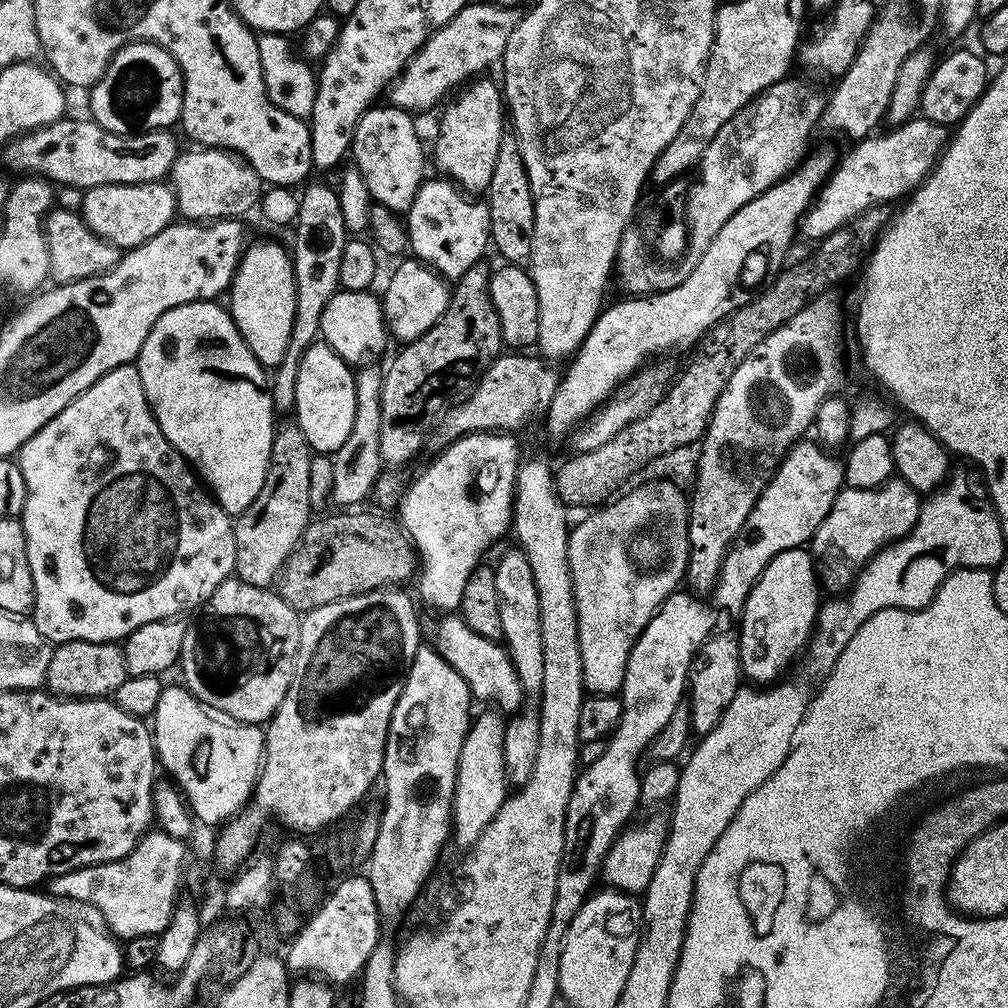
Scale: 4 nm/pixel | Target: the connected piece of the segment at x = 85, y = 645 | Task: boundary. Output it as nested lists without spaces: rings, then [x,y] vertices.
[[[75,640],[57,644],[52,649],[48,666],[47,691],[65,698],[108,698],[127,680],[128,662],[119,643]]]

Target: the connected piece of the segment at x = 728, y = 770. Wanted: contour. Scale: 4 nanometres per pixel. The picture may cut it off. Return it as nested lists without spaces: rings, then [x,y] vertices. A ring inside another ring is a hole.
[[[783,680],[771,686],[741,687],[740,692],[730,698],[730,706],[726,706],[718,726],[699,737],[700,745],[696,749],[693,747],[692,757],[690,752],[683,761],[680,781],[670,804],[672,816],[670,815],[664,853],[654,870],[654,878],[650,878],[648,888],[642,893],[641,921],[646,925],[641,933],[638,949],[635,950],[634,963],[626,984],[670,984],[673,981],[674,970],[684,945],[685,927],[688,925],[689,909],[692,908],[698,870],[702,862],[706,862],[706,854],[714,850],[714,842],[722,838],[722,830],[730,826],[734,814],[738,814],[738,806],[742,806],[742,802],[746,802],[751,792],[762,786],[762,782],[766,782],[766,778],[770,778],[770,774],[774,774],[778,766],[782,766],[792,749],[798,726],[808,713],[810,691],[808,692],[807,686],[796,680]]]

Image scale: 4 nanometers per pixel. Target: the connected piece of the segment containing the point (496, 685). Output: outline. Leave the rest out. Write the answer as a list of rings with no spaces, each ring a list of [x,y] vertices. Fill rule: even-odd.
[[[444,614],[439,617],[440,625],[436,628],[435,647],[458,674],[462,674],[477,701],[496,699],[499,711],[504,714],[515,714],[521,711],[524,703],[524,688],[512,664],[512,657],[496,645],[492,638],[479,636],[463,619],[456,614]]]

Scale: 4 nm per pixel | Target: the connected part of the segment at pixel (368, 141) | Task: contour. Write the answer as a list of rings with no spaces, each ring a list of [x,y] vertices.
[[[391,106],[376,107],[369,107],[368,111],[360,116],[353,130],[350,160],[352,158],[356,163],[355,171],[369,197],[393,214],[404,214],[414,202],[421,184],[426,179],[426,144],[424,148],[419,134],[416,133],[416,124],[412,121],[415,120],[413,113]]]

